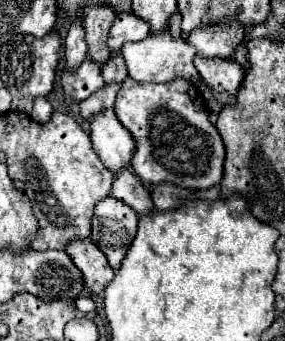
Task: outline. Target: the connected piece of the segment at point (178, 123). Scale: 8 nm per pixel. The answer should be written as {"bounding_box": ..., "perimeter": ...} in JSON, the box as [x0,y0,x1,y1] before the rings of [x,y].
{"bounding_box":[114,78,224,190],"perimeter":[[[126,78],[116,96],[114,112],[120,124],[132,134],[136,144],[132,156],[134,174],[148,186],[158,182],[172,182],[188,190],[206,190],[222,180],[224,142],[214,124],[208,120],[206,102],[184,78],[172,82],[132,82]]]}

